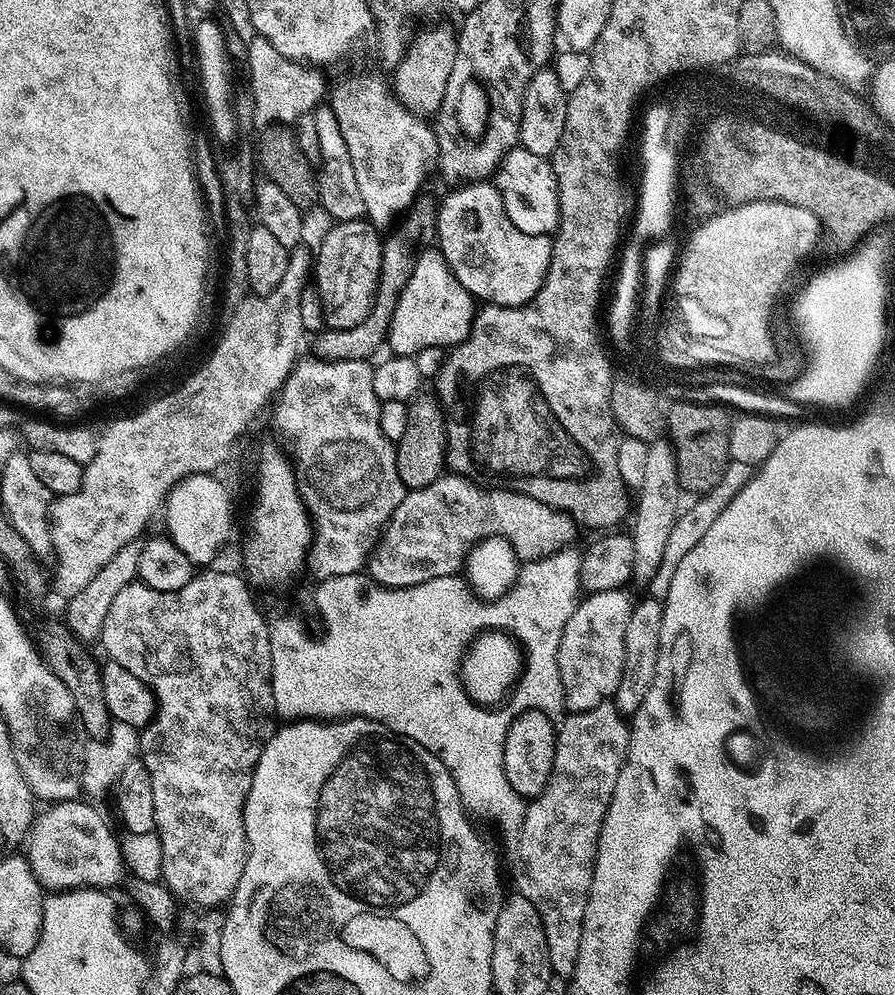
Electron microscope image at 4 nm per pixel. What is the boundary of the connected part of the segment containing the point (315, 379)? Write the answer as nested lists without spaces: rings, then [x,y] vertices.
[[[297,359],[296,365],[292,367],[292,372],[284,380],[278,395],[274,400],[272,412],[272,424],[280,431],[280,436],[284,439],[283,447],[287,455],[294,461],[294,471],[296,473],[296,484],[300,487],[300,496],[308,509],[308,514],[312,518],[312,543],[306,557],[306,568],[310,573],[316,575],[317,581],[326,578],[338,578],[346,574],[357,574],[367,565],[368,557],[372,554],[372,549],[376,546],[376,541],[381,532],[384,531],[388,520],[398,510],[402,498],[406,494],[406,489],[402,478],[398,478],[398,466],[396,465],[396,446],[393,441],[382,434],[382,426],[378,426],[378,414],[380,413],[381,399],[376,395],[374,378],[372,377],[373,365],[368,360],[312,360]]]

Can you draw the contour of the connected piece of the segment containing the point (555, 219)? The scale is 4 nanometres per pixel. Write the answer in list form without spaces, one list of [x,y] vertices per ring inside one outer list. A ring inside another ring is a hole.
[[[522,147],[511,148],[504,156],[500,167],[496,169],[494,177],[496,189],[500,191],[500,197],[504,203],[506,214],[522,234],[534,234],[535,236],[552,236],[560,227],[560,203],[558,202],[558,182],[554,178],[552,161],[547,156],[534,154],[534,150],[526,150]]]

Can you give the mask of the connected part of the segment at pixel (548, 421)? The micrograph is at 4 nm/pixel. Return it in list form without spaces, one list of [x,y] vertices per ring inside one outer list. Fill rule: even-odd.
[[[497,370],[485,377],[479,385],[476,405],[472,408],[472,459],[477,465],[492,472],[509,472],[512,476],[530,478],[580,480],[590,472],[590,463],[584,451],[566,434],[566,430],[545,406],[544,396],[531,377],[520,370]]]

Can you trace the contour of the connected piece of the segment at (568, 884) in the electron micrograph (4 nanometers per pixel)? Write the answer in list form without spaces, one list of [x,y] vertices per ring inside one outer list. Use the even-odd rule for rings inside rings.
[[[612,702],[594,706],[594,710],[565,715],[556,733],[552,773],[539,796],[525,807],[524,821],[514,844],[516,856],[520,859],[520,865],[516,868],[515,891],[526,898],[530,906],[538,910],[538,918],[542,918],[550,966],[557,977],[571,978],[574,966],[578,966],[578,946],[582,942],[582,922],[592,885],[592,871],[596,865],[596,847],[618,774],[628,753],[629,731],[629,721],[616,711],[616,705]]]

